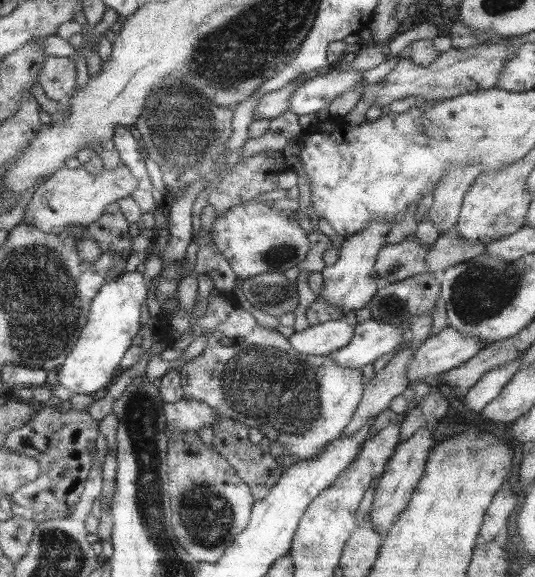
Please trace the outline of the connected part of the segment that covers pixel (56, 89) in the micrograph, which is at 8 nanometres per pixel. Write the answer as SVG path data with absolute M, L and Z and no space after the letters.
M46 57L38 75L46 97L61 103L73 94L77 80L78 69L71 57Z

